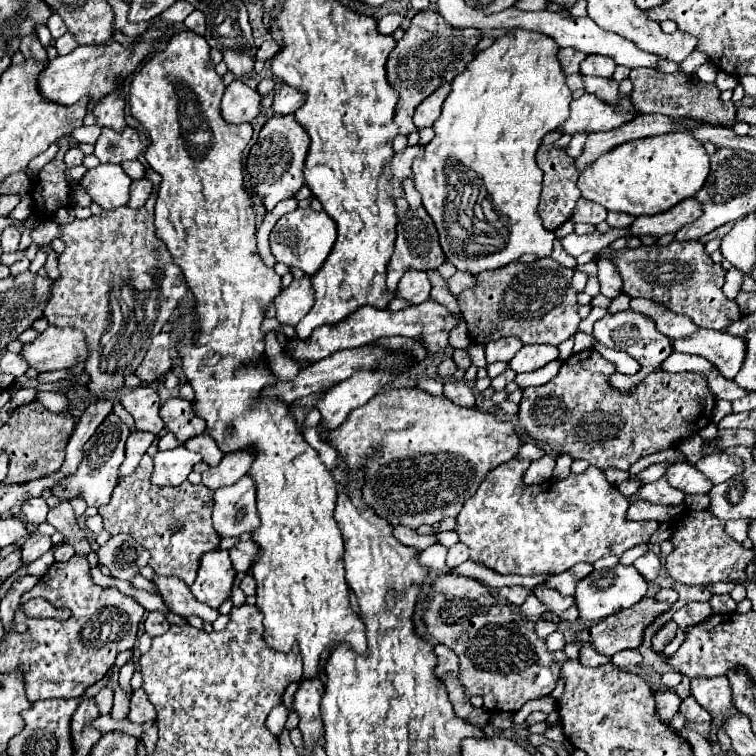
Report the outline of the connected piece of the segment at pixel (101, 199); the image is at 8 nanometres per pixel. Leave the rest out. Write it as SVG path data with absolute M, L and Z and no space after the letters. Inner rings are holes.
M100 164L82 176L80 186L98 206L112 210L128 202L130 182L130 176L122 170L120 164Z

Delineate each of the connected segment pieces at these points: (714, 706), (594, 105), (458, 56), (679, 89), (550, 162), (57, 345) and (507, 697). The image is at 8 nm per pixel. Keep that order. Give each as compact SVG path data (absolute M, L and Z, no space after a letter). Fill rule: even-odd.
M718 676L718 678L708 678L708 680L692 680L690 688L692 688L692 696L696 698L696 702L704 710L710 712L712 724L716 724L716 728L718 728L720 746L724 750L730 748L730 736L726 734L724 724L734 714L740 714L740 712L732 702L732 688L730 688L728 678Z
M586 92L584 96L570 102L570 118L560 128L560 132L570 136L574 136L576 132L582 134L606 132L632 118L634 116L630 116L630 112L614 112L614 108L602 104L594 94Z
M422 10L412 18L412 26L406 30L404 38L396 42L394 50L386 62L386 78L388 82L398 88L398 104L394 122L402 136L408 136L416 130L412 122L414 108L430 96L440 84L452 82L452 78L466 68L466 64L474 58L474 46L480 40L480 30L474 28L454 28L438 16L438 12Z
M634 68L630 72L630 80L634 86L632 100L638 112L642 114L656 112L670 118L694 118L694 120L702 120L702 122L710 122L726 128L734 124L736 106L732 102L720 100L720 90L716 88L716 84L700 82L698 76L694 74L682 74L682 72L662 74L662 72L656 72L654 68Z
M540 146L536 152L536 164L544 172L544 184L542 184L538 214L540 214L546 230L556 230L560 224L564 224L570 218L570 212L574 210L576 200L580 198L580 192L576 186L578 172L574 168L574 160L566 156L564 148L554 148L554 146Z
M50 326L36 340L26 342L20 350L20 356L28 368L38 372L54 372L74 366L80 358L86 360L88 352L82 332L74 328Z
M458 574L438 576L428 592L426 610L422 612L426 632L440 644L452 648L462 664L462 684L468 696L480 694L484 708L490 712L518 712L528 700L548 696L564 662L564 652L548 652L542 638L534 632L534 622L492 596L492 588ZM542 668L552 672L548 686L538 686L536 678Z

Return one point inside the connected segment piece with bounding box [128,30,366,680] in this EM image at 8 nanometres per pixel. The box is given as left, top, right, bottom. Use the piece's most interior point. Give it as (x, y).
(203, 214)

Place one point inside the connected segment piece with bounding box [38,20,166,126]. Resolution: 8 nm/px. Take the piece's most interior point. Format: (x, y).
(91, 72)

